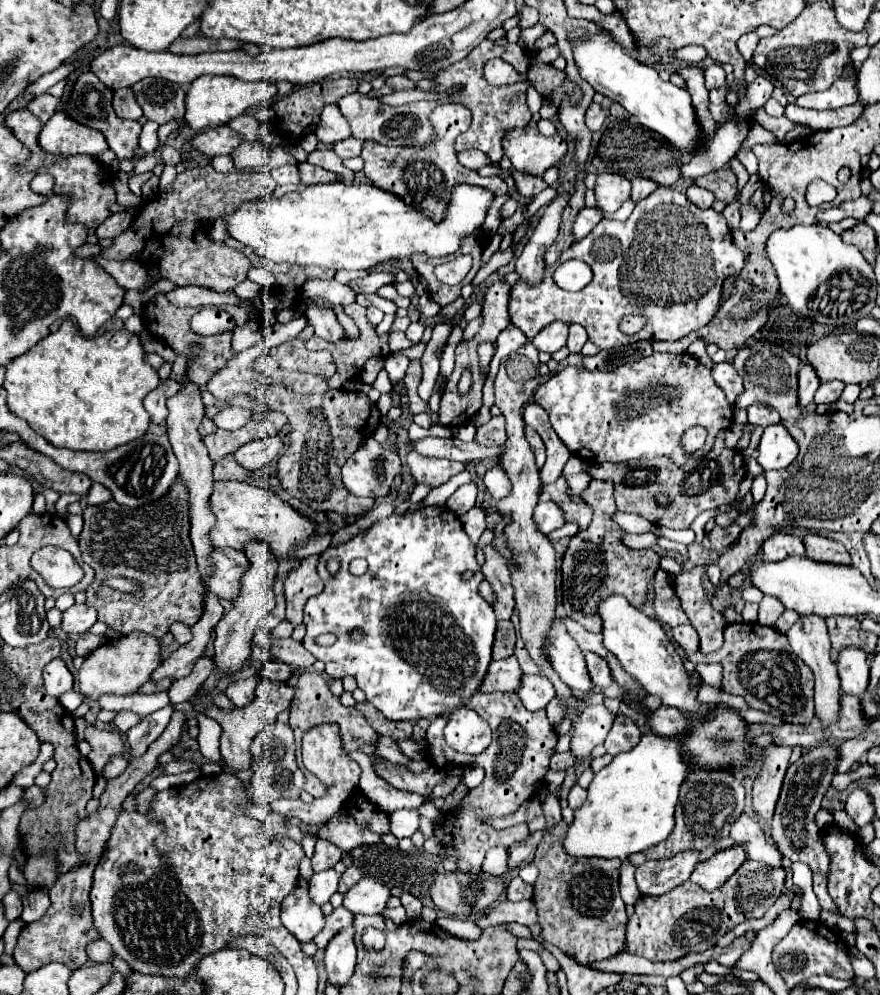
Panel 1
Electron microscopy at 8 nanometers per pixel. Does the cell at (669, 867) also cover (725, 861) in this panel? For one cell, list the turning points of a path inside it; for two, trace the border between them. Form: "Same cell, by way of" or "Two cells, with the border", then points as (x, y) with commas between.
Two cells, with the border (689, 881), (692, 872), (699, 863), (708, 861), (715, 857), (717, 853), (732, 849), (733, 847), (746, 849)

